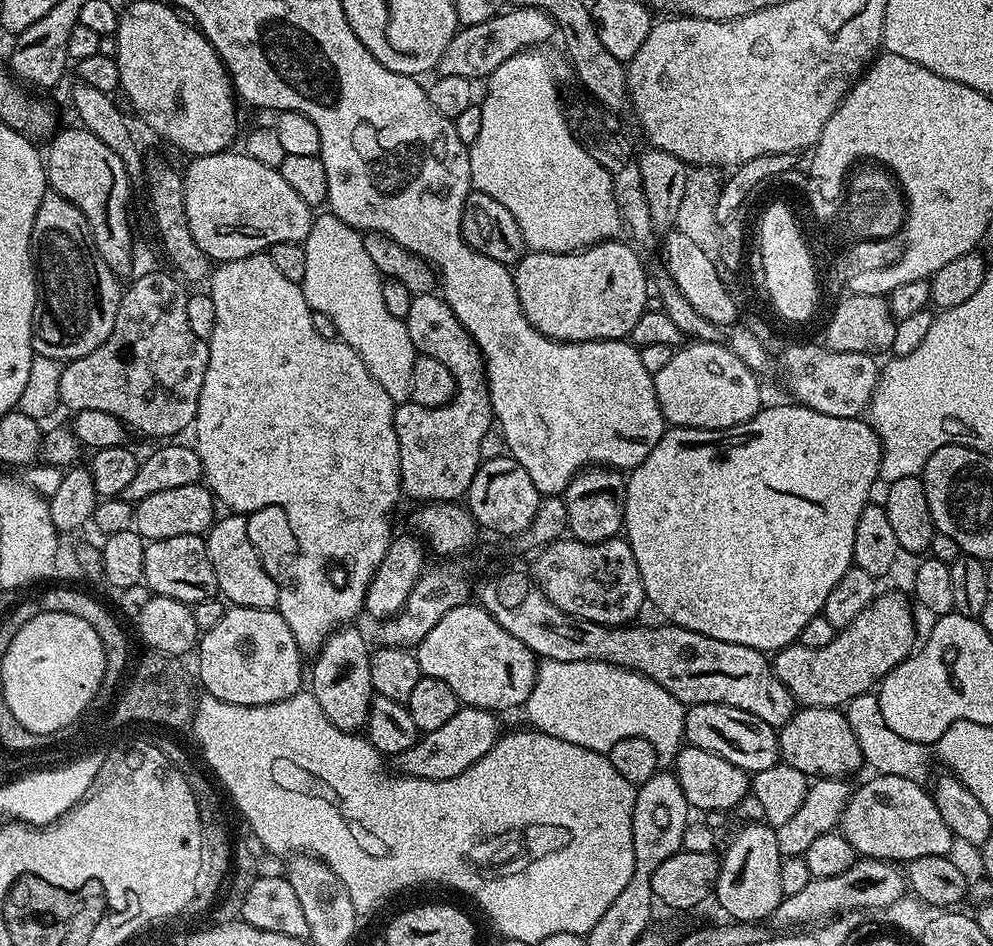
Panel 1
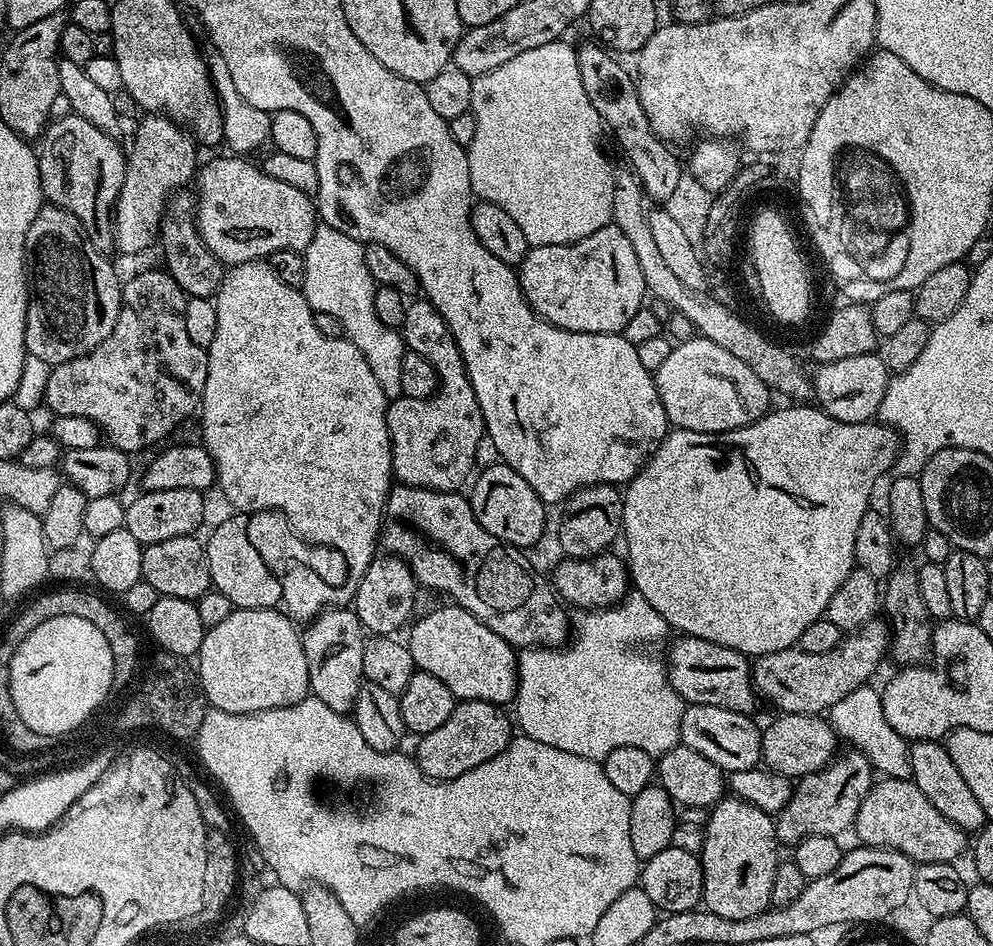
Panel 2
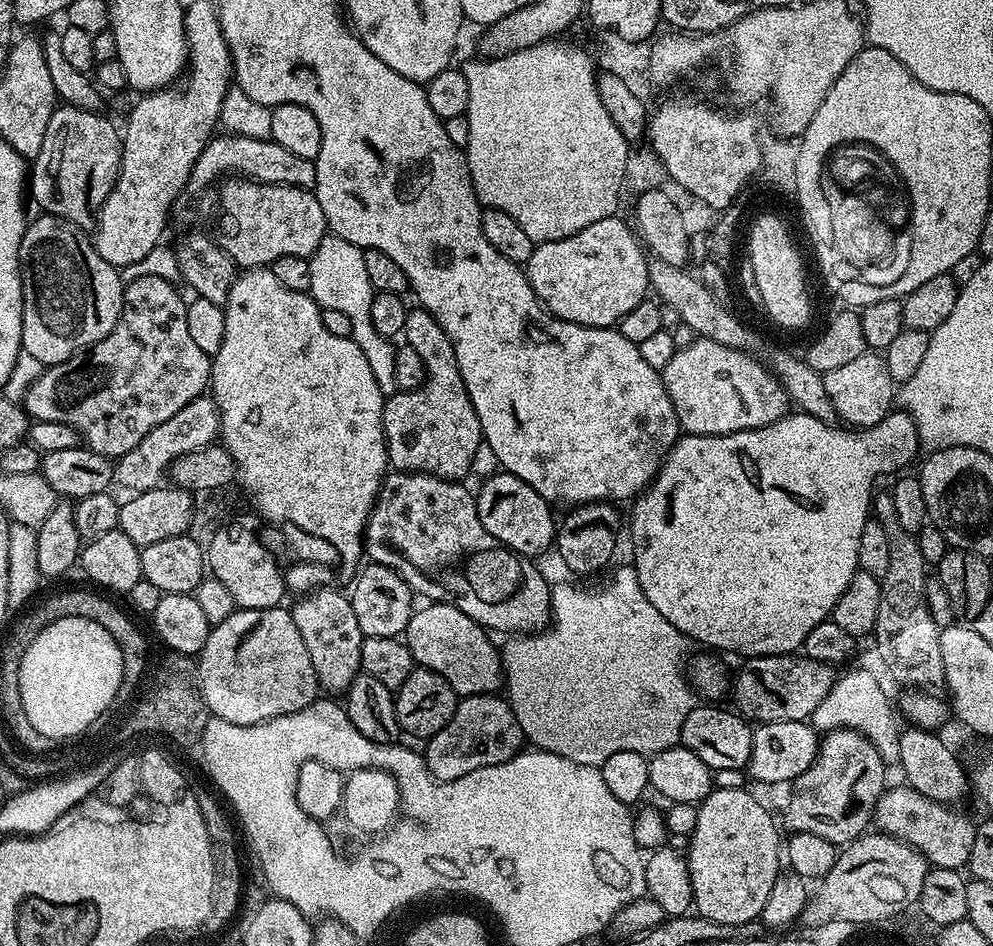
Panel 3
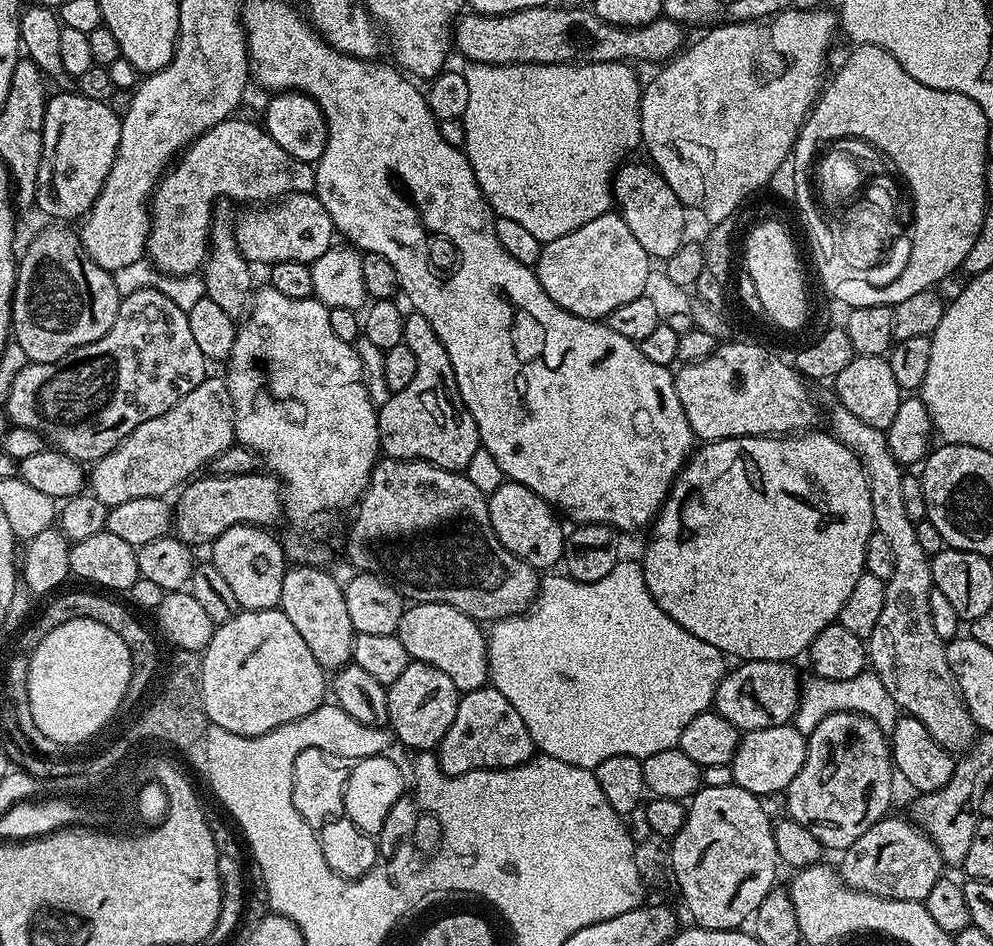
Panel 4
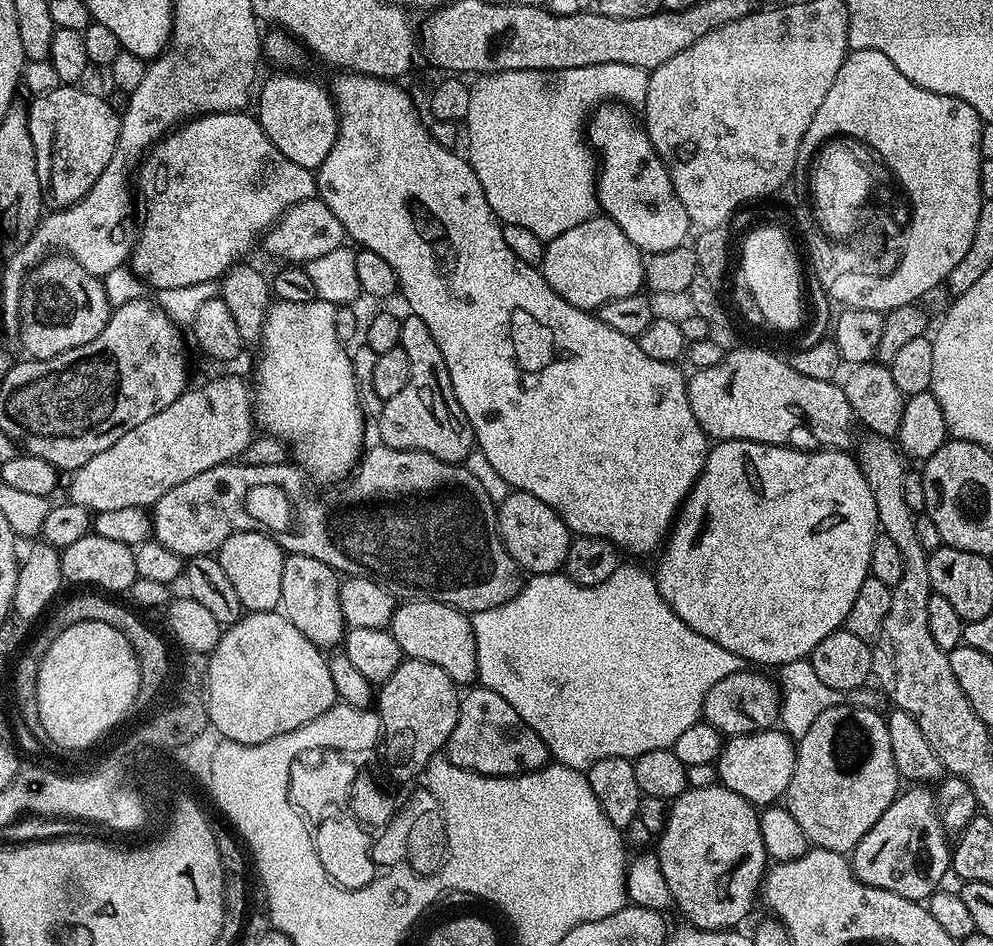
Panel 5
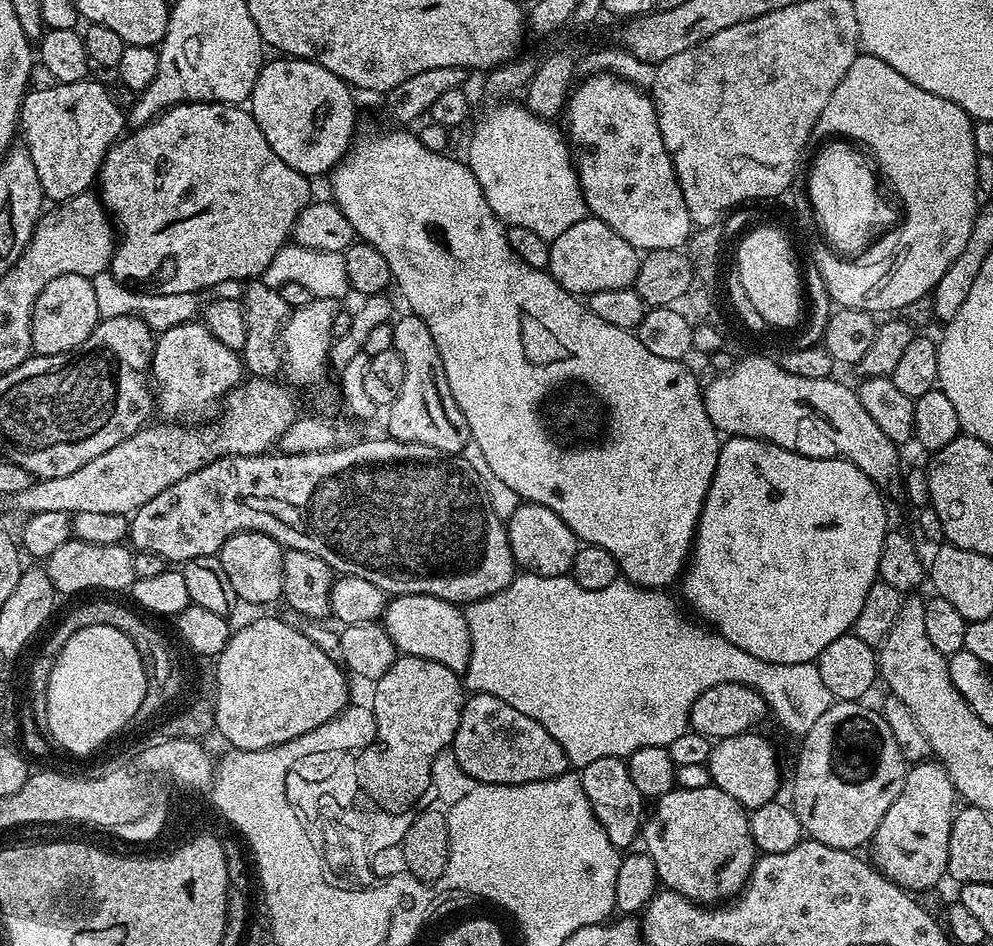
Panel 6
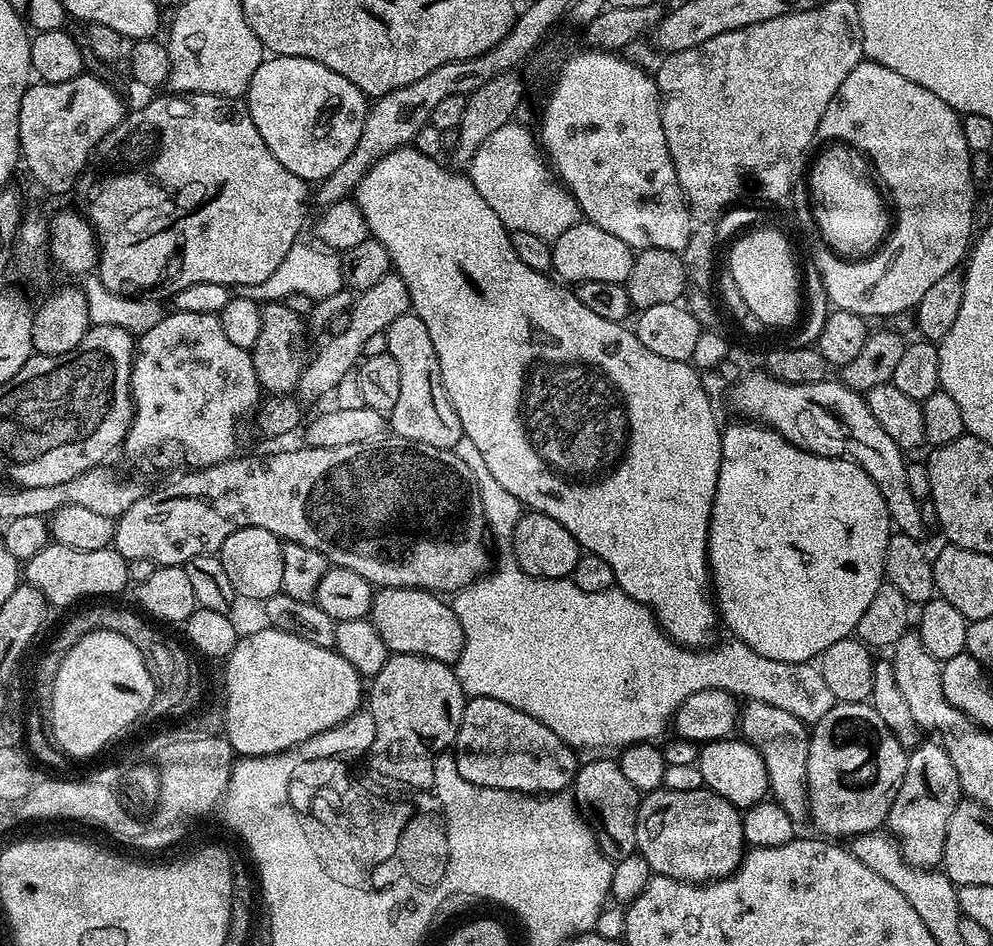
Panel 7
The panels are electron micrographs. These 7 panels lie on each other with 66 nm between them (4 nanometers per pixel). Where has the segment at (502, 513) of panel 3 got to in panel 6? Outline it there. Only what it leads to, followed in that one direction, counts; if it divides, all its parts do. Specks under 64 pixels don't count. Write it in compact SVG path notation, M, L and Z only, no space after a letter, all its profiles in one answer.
M521 502L512 516L507 517L508 541L517 569L533 576L567 576L572 571L578 541L576 535L546 506Z

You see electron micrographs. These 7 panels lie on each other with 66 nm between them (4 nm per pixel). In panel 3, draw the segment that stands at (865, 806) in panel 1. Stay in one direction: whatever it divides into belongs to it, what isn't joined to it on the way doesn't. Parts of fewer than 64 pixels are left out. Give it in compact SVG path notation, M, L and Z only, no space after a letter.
M885 787L884 793L878 798L876 809L872 811L875 831L917 848L933 868L963 869L970 858L970 849L974 847L977 821L956 812L960 810L955 807L934 802L926 798L926 794L918 794L918 790L899 787Z

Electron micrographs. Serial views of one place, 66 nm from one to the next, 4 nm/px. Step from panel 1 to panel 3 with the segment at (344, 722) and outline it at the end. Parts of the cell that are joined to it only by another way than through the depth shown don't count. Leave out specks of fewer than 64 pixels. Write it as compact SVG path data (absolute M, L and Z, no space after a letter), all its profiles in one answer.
M318 588L303 593L290 611L294 618L294 626L298 626L298 634L302 634L302 642L306 642L306 651L310 653L310 662L314 662L316 683L325 693L347 693L354 678L361 671L360 651L364 635L358 626L358 618L354 618L354 606L347 595L344 596L336 588Z

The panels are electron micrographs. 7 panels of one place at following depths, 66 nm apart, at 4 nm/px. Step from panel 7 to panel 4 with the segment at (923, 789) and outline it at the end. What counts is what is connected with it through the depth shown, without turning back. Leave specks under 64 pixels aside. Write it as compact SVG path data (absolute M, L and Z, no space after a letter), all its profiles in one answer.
M889 814L878 821L858 842L843 849L844 856L838 863L842 879L860 892L881 896L887 900L923 901L934 888L934 882L942 878L945 871L944 859L936 844L911 819L899 820L895 814Z

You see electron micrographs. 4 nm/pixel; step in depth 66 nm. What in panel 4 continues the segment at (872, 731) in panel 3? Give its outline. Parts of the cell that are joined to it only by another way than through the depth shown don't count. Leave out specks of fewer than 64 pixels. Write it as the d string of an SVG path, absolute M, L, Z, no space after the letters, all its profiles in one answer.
M865 670L858 674L858 678L846 678L845 680L822 680L812 678L812 681L803 685L800 693L800 706L796 710L794 723L796 729L802 733L809 733L826 718L835 712L857 712L866 718L870 718L880 731L890 734L894 730L898 719L898 709L896 703L892 701L884 691L882 682L876 676L875 672Z

